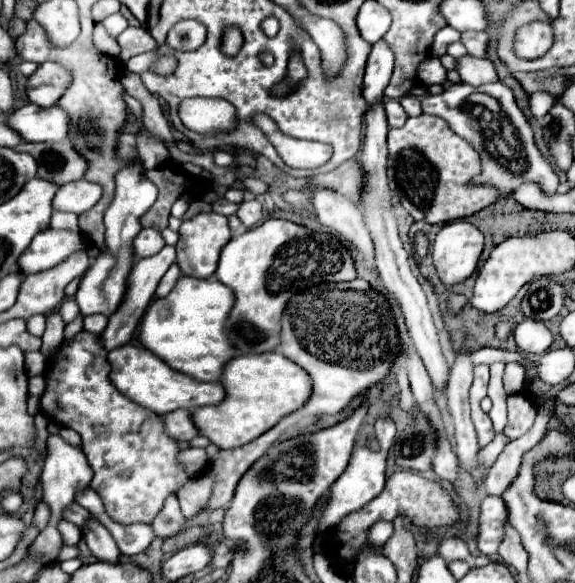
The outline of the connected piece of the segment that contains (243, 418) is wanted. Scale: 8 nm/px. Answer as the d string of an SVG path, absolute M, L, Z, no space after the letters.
M281 353L233 357L223 367L221 385L225 389L225 399L219 405L199 407L191 413L199 435L207 437L219 449L235 449L257 439L285 415L299 409L311 393L309 375Z

